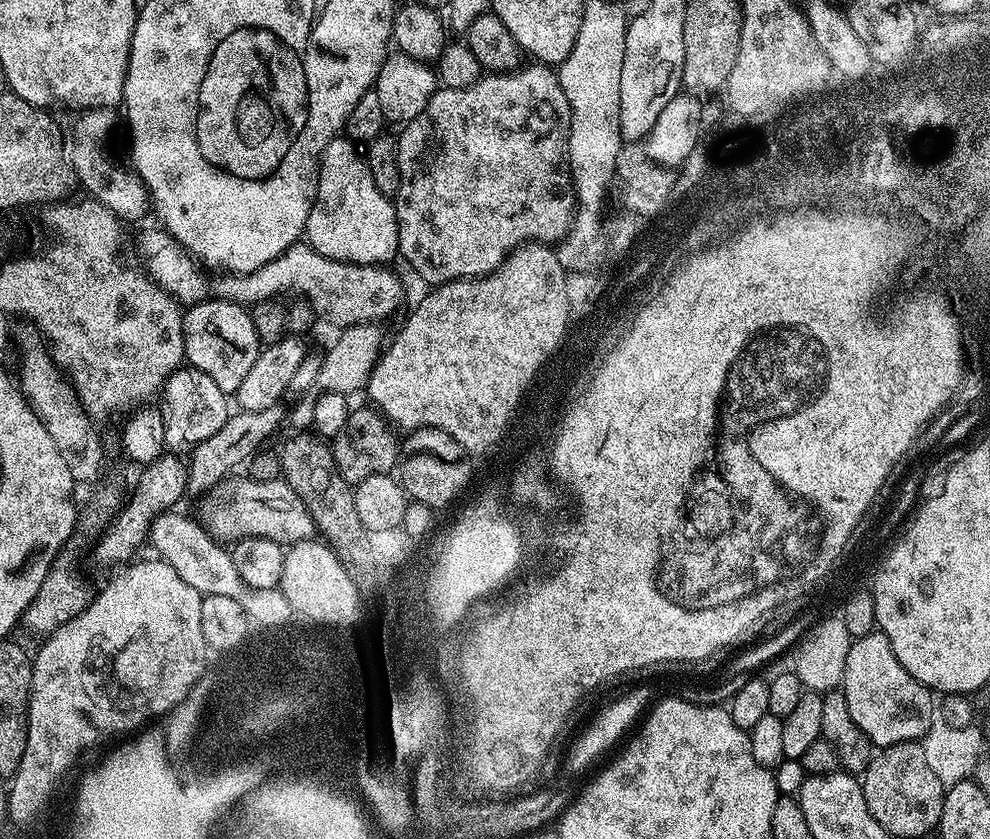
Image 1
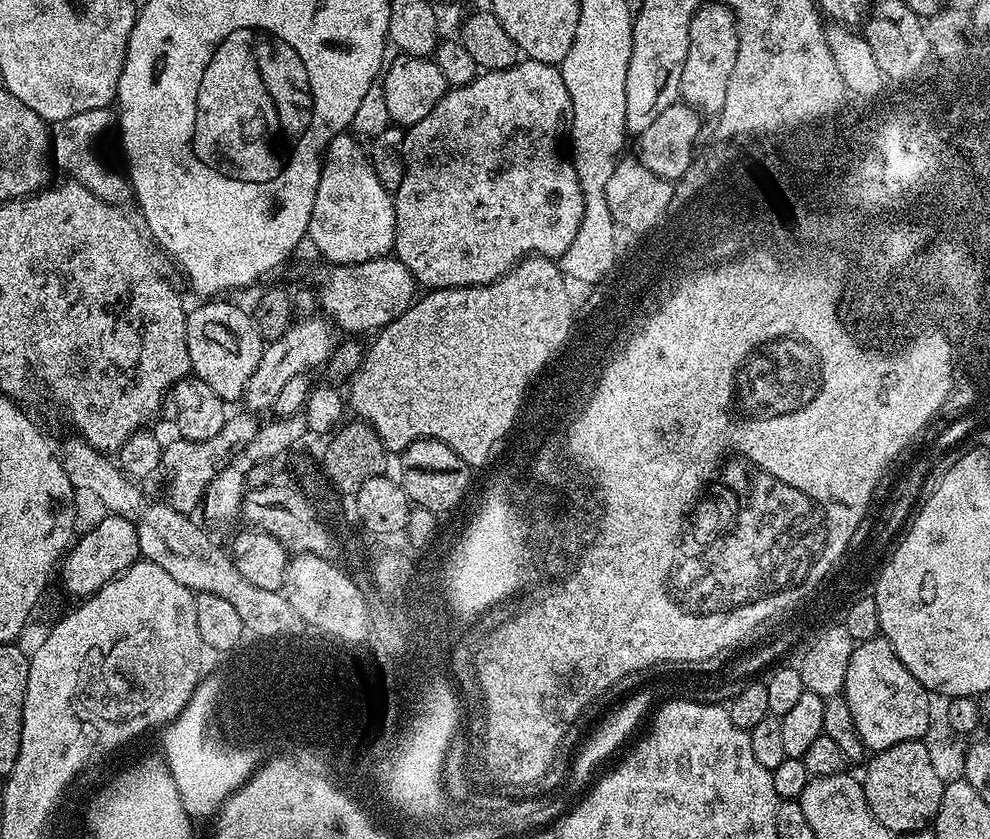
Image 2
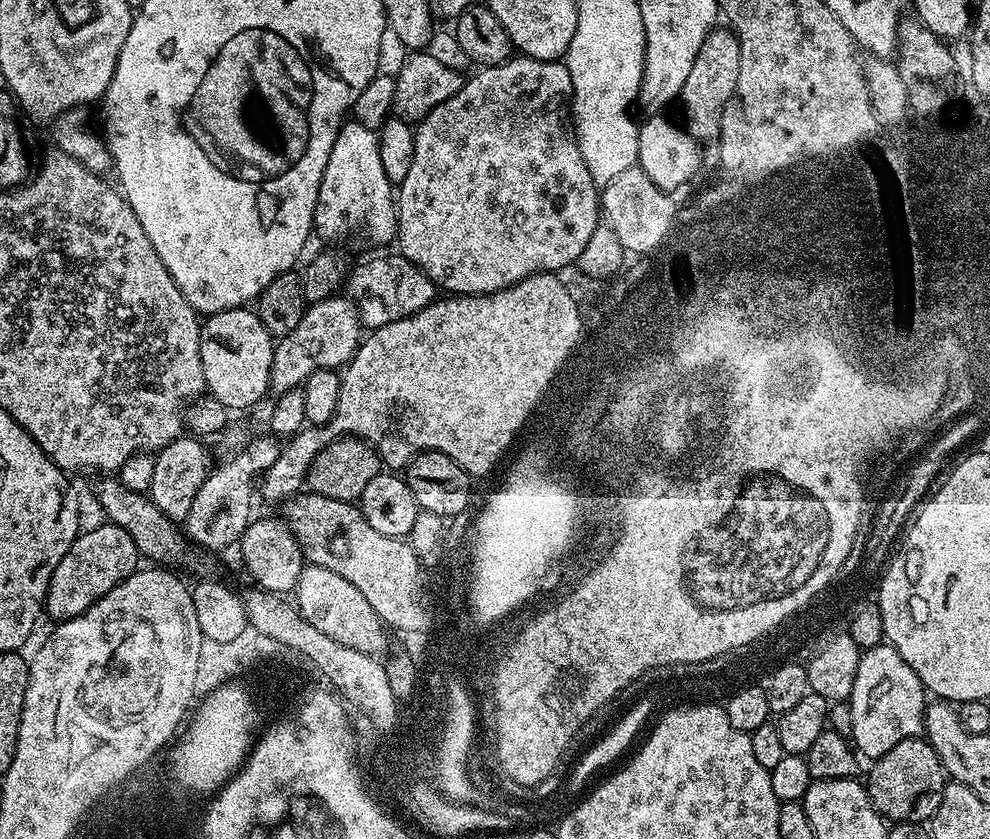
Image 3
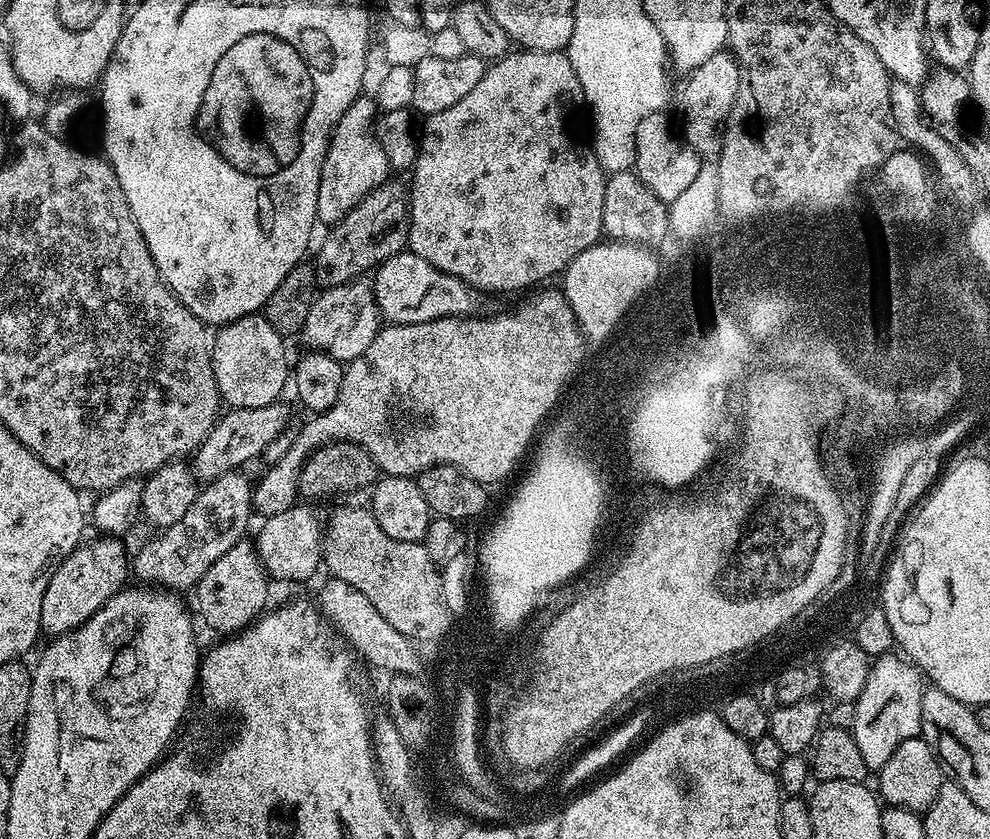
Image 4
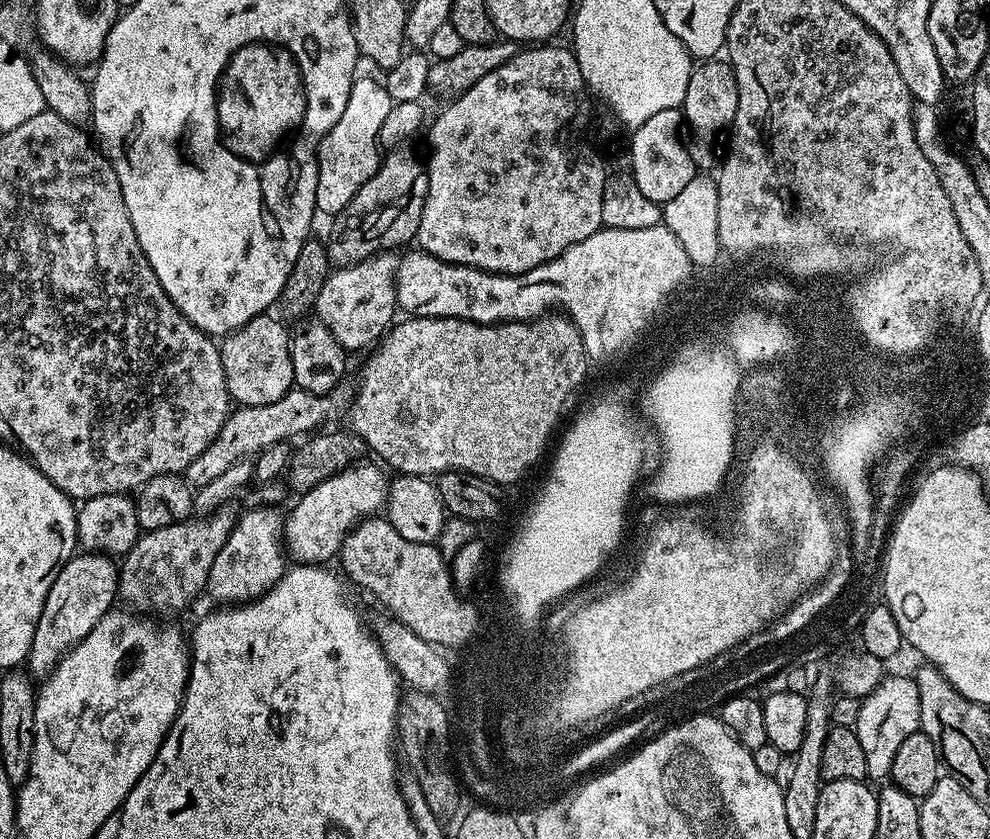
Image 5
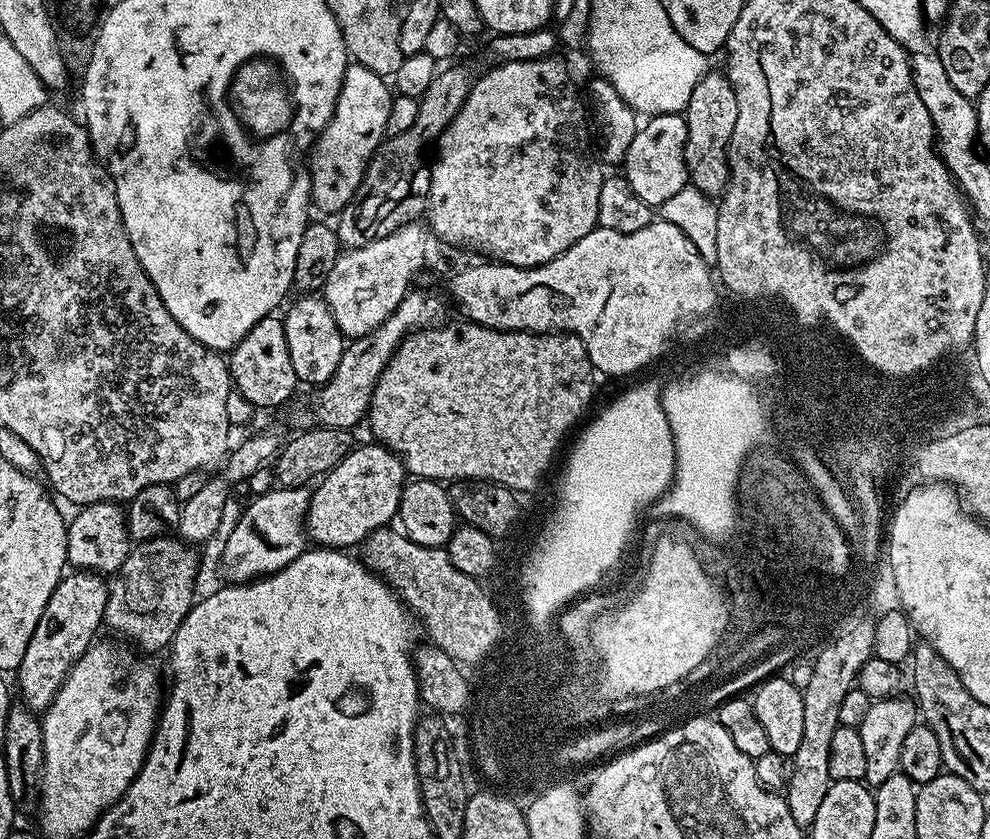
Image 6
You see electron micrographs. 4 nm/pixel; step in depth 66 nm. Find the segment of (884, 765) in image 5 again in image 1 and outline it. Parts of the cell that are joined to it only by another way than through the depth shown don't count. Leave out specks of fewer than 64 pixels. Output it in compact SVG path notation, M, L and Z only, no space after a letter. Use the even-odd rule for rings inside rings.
M879 630L853 639L850 654L846 654L846 670L842 691L850 715L858 722L858 730L877 748L889 748L898 742L914 740L920 742L931 726L932 692L924 684L919 684L898 662L890 638Z

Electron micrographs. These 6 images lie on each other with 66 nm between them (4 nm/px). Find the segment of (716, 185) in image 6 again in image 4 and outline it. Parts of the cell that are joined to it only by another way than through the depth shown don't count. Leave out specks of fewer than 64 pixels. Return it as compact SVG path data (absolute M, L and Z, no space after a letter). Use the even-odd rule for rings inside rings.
M731 51L716 52L712 58L702 62L698 70L687 73L684 85L680 88L680 97L675 97L674 108L680 111L680 120L684 123L683 139L700 153L701 157L715 153L720 147L722 125L727 121L736 104L736 95L740 92L740 67Z

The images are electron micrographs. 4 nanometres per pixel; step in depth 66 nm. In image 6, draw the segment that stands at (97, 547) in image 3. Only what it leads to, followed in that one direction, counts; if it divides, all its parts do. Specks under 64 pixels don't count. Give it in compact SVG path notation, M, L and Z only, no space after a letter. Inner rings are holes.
M72 570L58 582L34 634L30 637L30 646L22 654L18 669L20 675L19 699L31 712L42 714L54 702L58 690L78 658L97 639L96 631L104 624L109 585L103 575L87 570Z

